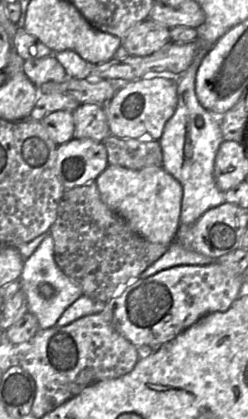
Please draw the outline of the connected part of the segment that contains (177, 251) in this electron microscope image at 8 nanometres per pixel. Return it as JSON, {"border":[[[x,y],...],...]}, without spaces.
{"border":[[[172,242],[167,251],[140,275],[140,278],[147,278],[162,270],[180,265],[208,265],[217,263],[217,258],[187,250],[178,243]]]}

